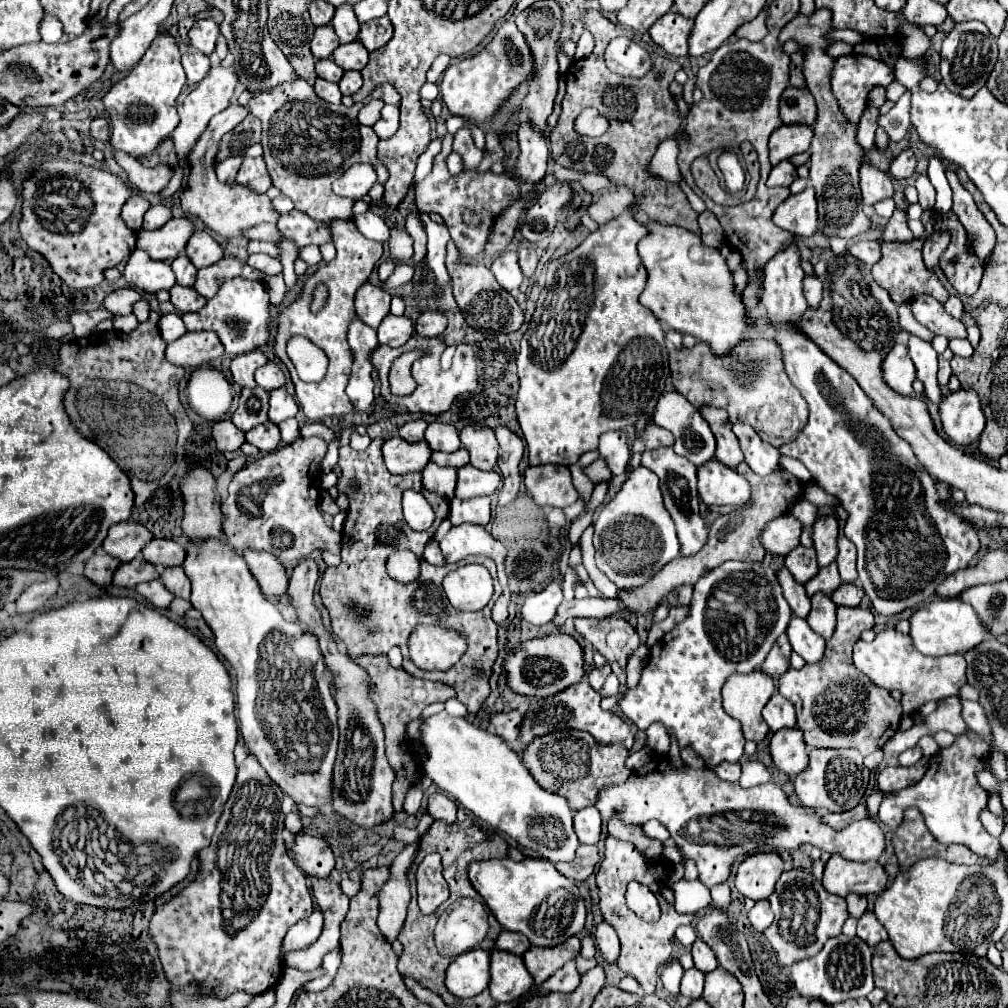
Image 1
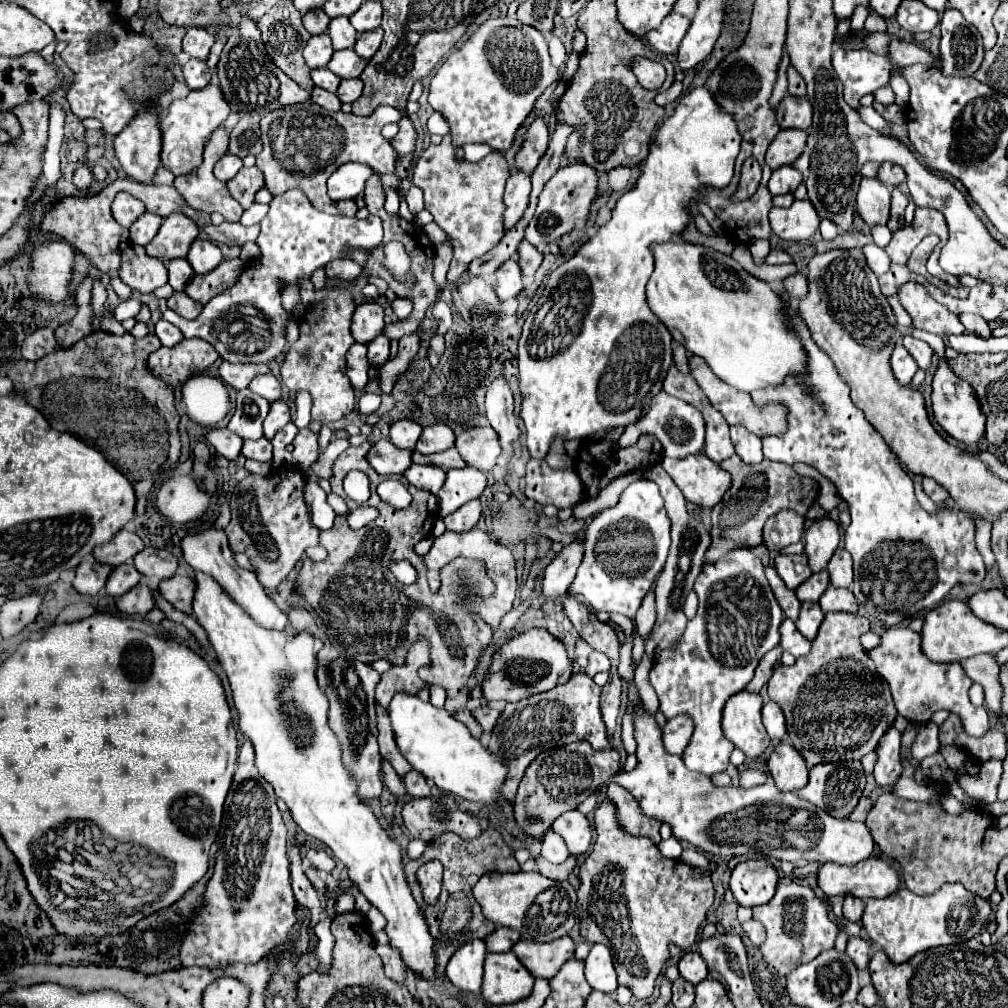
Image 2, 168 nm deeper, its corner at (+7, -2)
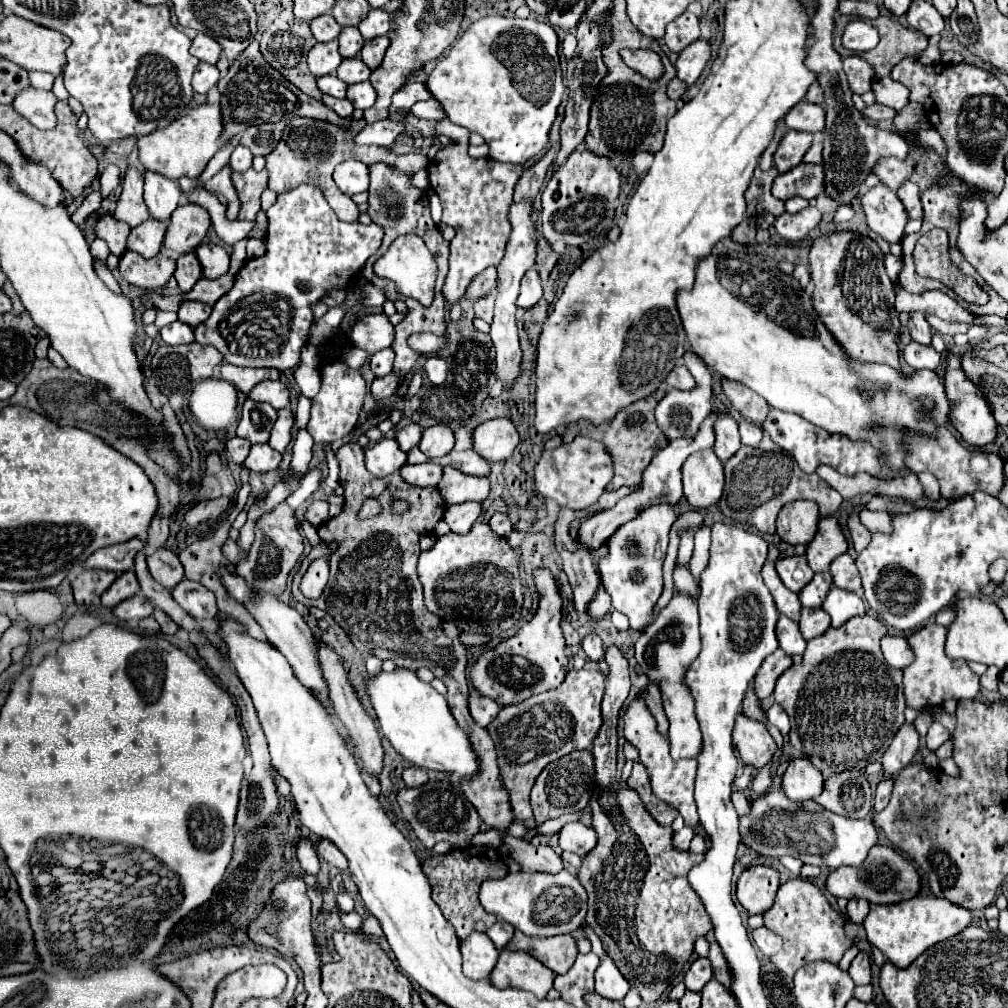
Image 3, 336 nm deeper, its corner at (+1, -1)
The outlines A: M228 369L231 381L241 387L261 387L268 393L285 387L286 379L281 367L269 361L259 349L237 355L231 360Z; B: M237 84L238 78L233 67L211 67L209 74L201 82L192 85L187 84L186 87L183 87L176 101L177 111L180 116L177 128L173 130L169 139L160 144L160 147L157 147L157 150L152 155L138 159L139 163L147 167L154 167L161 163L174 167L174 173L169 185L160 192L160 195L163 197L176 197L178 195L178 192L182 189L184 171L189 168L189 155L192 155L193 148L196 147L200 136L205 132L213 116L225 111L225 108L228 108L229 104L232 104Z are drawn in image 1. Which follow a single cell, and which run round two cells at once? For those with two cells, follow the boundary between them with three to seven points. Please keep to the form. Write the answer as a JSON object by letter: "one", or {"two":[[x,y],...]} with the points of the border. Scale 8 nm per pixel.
{"A":{"two":[[270,361],[261,365],[254,372],[254,382],[258,386]]},"B":{"two":[[170,138],[172,139],[173,152],[177,158],[174,166]]}}

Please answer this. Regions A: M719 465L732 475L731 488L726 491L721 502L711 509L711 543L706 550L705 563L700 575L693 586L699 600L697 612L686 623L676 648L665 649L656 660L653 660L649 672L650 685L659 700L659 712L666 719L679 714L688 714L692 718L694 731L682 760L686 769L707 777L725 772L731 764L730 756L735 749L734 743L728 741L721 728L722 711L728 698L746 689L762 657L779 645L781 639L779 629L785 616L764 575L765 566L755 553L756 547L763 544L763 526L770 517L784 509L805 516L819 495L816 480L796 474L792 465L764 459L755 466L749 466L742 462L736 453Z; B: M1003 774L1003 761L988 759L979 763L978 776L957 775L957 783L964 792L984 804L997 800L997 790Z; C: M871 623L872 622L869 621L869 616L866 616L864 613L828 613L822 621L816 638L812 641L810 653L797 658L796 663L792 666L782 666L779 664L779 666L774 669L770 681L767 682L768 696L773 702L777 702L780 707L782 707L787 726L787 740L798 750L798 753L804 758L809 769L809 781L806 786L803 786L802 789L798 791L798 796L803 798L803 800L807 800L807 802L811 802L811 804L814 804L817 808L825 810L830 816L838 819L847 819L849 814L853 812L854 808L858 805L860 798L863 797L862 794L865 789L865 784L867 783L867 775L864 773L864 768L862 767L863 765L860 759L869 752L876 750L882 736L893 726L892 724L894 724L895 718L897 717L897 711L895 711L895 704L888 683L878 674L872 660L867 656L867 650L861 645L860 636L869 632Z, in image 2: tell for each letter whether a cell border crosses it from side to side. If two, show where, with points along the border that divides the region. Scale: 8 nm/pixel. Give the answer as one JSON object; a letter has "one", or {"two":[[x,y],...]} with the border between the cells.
{"A":{"two":[[754,550],[736,548],[730,550],[716,561],[705,563]]},"B":"one","C":{"two":[[859,761],[857,759],[835,762],[826,761],[817,763],[809,769]]}}

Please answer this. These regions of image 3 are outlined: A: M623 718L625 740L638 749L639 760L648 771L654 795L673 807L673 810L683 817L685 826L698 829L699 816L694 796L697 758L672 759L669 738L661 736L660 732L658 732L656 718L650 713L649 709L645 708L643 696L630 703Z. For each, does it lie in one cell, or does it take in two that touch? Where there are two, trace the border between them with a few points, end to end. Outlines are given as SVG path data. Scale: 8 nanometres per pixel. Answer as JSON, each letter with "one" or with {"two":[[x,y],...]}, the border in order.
{"A":"one"}

